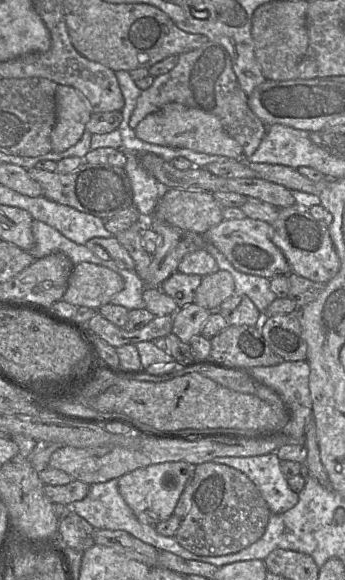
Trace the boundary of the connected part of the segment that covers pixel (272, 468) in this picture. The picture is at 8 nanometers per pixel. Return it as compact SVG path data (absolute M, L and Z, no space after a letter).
M276 453L250 457L216 457L212 460L243 472L258 488L272 514L293 508L299 495L288 485Z

